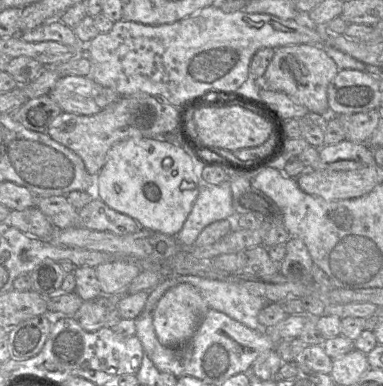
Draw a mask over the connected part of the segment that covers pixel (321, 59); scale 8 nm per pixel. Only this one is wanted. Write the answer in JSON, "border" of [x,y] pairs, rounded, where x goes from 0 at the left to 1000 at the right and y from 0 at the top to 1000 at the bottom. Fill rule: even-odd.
{"border":[[[770,114],[718,127],[689,194],[687,225],[749,244],[796,275],[807,290],[838,298],[862,295],[854,228],[888,184],[875,158],[838,119]]]}

